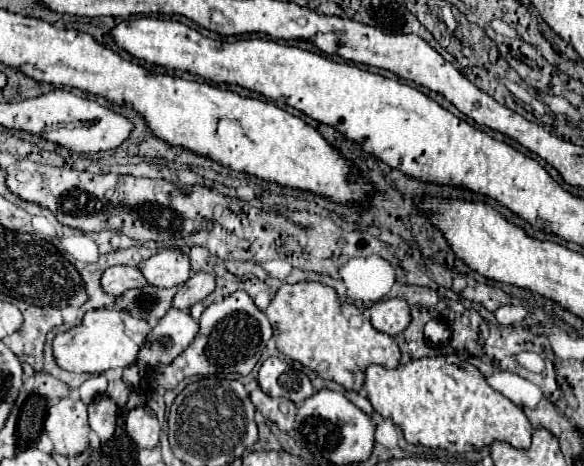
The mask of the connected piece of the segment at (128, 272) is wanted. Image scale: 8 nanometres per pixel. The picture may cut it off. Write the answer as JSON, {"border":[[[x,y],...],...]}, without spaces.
{"border":[[[109,267],[103,277],[101,277],[101,285],[107,293],[119,297],[129,289],[141,289],[147,287],[147,279],[141,275],[139,267]]]}

